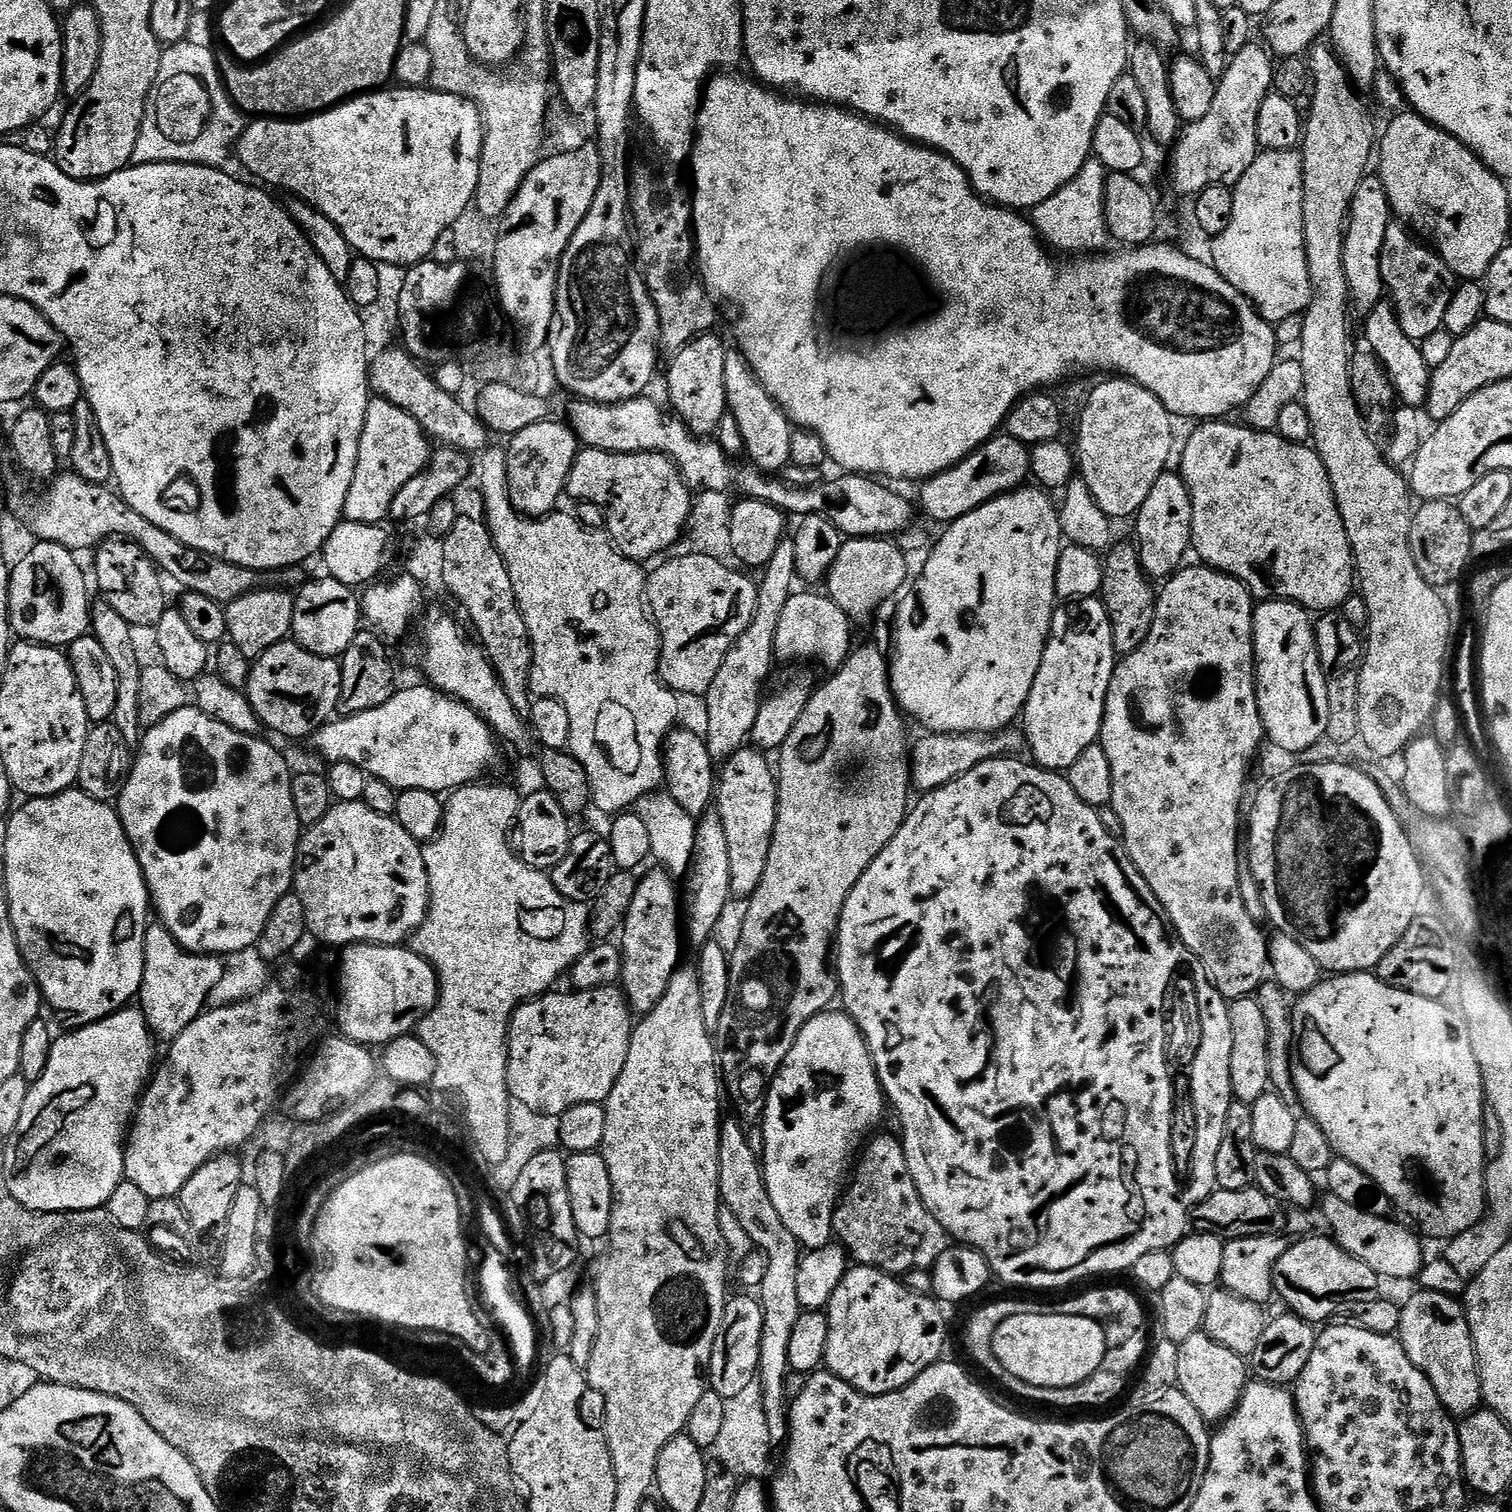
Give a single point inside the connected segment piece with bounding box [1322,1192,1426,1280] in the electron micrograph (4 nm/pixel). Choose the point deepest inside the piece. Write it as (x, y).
(1393, 1251)

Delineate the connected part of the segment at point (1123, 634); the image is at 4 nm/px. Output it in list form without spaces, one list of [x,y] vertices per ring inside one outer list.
[[[1113,543],[1106,553],[1106,567],[1104,581],[1100,587],[1100,596],[1103,599],[1108,617],[1112,623],[1112,637],[1117,653],[1121,657],[1131,654],[1146,642],[1146,634],[1154,622],[1156,613],[1157,589],[1153,581],[1144,573],[1144,567],[1140,561],[1140,550],[1135,543]]]

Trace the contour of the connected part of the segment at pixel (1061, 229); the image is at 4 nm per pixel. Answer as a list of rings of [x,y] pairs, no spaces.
[[[1090,158],[1080,173],[1069,184],[1062,186],[1062,190],[1058,190],[1058,194],[1031,209],[1030,219],[1045,245],[1051,246],[1057,253],[1096,254],[1103,249],[1100,247],[1104,243],[1109,243],[1108,223],[1104,217],[1104,187],[1108,178],[1103,161]]]

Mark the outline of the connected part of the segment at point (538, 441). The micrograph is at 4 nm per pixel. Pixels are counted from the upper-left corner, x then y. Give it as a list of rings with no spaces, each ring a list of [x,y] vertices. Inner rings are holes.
[[[555,418],[536,422],[513,435],[506,444],[508,461],[508,493],[510,502],[522,516],[539,518],[549,515],[557,507],[560,495],[565,495],[568,475],[582,445],[567,423],[559,424]]]

